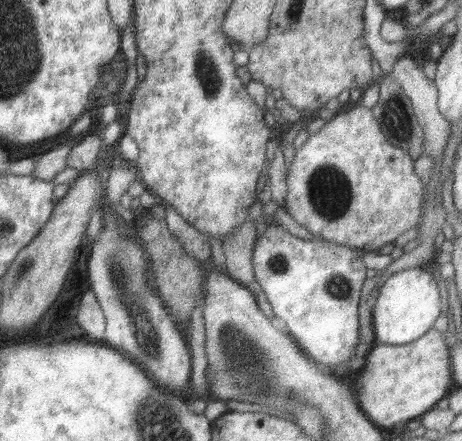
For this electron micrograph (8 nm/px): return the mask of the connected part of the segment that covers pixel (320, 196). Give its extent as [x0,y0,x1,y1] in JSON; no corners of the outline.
[283,106,422,252]

